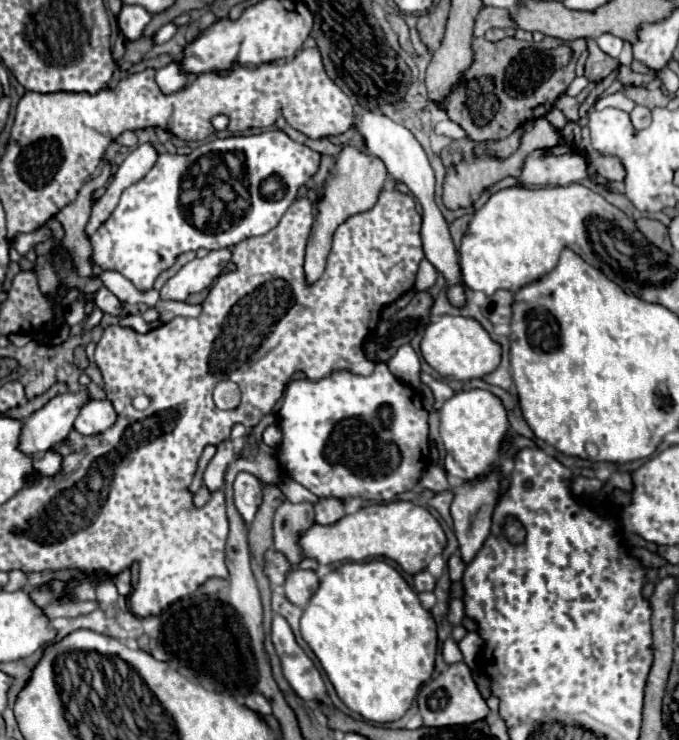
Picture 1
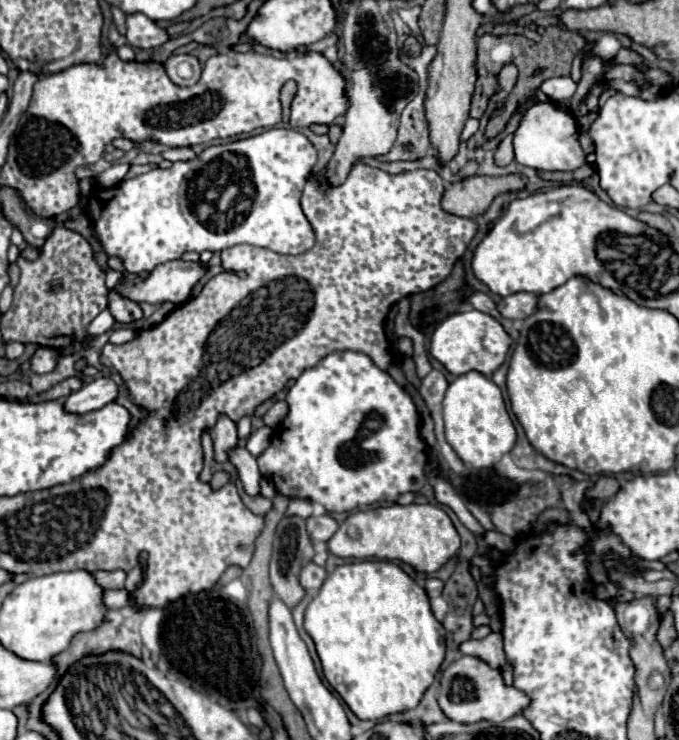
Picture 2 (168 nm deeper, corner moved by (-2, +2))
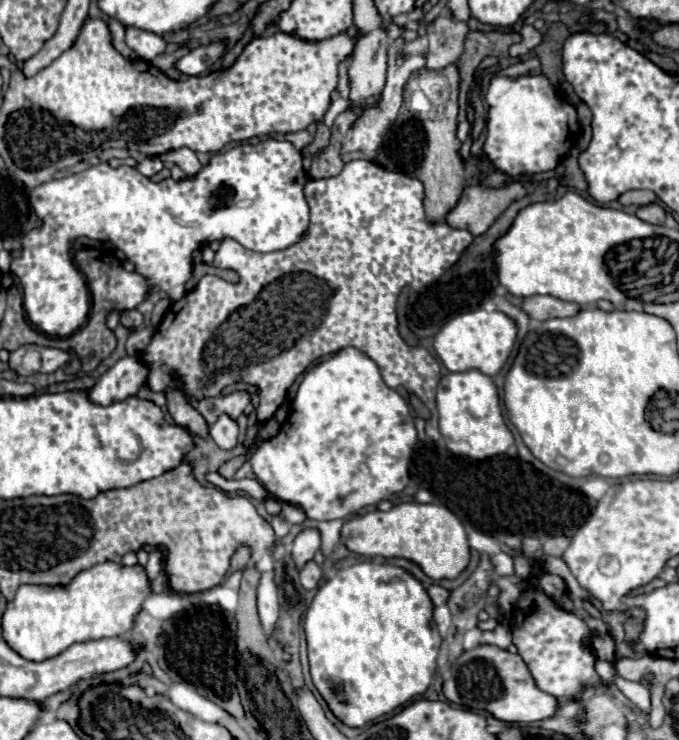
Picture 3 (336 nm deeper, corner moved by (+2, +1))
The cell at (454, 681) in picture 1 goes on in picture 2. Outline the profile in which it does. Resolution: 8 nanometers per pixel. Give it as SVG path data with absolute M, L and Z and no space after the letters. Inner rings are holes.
M462 655L456 659L440 679L440 695L438 703L442 711L458 723L476 723L476 721L492 721L500 723L504 719L512 719L512 715L520 715L524 707L528 707L530 699L524 695L524 691L516 689L514 685L506 685L502 679L500 669L492 669L482 659L476 659L472 655Z

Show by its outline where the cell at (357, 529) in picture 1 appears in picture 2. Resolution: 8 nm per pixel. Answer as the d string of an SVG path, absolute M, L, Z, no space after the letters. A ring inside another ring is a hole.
M410 503L390 507L378 507L368 511L352 513L328 541L328 549L338 557L356 557L356 559L400 559L412 565L416 571L434 573L446 565L460 549L460 535L452 519L438 505L430 503Z

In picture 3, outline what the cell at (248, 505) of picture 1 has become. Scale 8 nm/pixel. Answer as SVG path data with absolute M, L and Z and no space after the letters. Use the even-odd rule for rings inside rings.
M220 416L220 420L216 420L216 424L210 426L210 438L222 450L232 450L232 448L236 448L238 424L234 420L228 420L228 416Z

